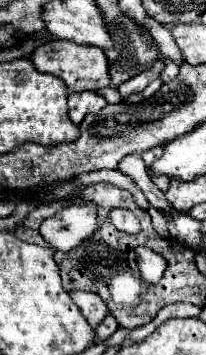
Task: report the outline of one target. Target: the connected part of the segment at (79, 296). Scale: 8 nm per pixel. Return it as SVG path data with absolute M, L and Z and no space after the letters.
M70 291L70 297L80 307L82 315L86 317L86 321L90 325L100 325L100 321L108 313L106 303L96 293L90 293L90 291Z

